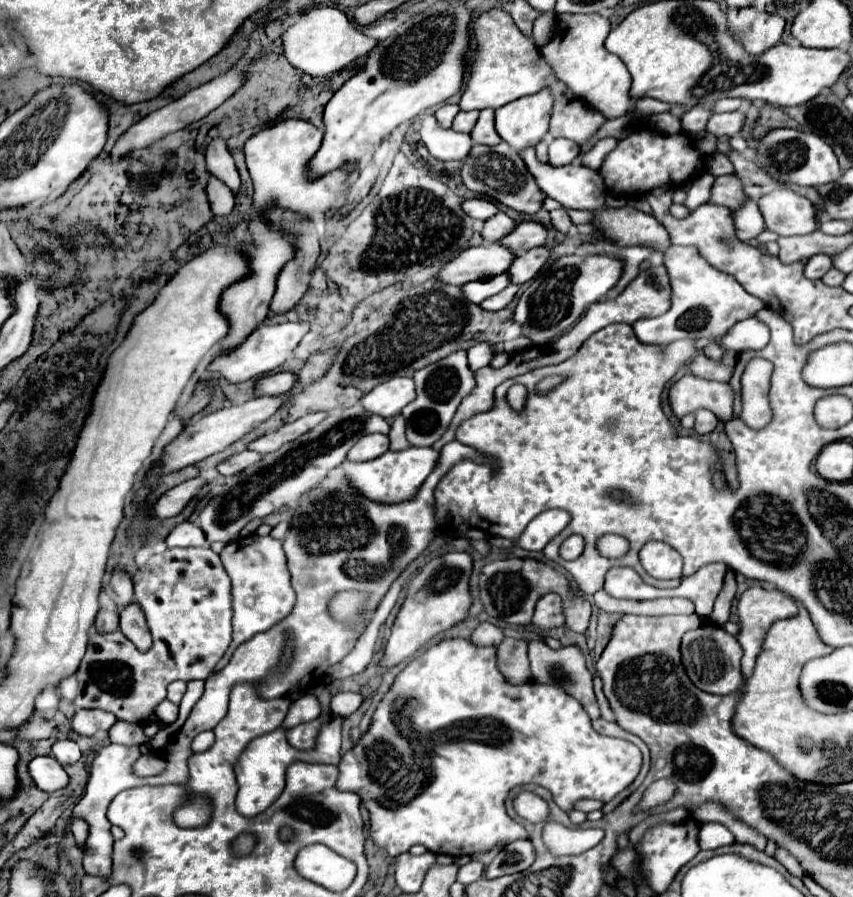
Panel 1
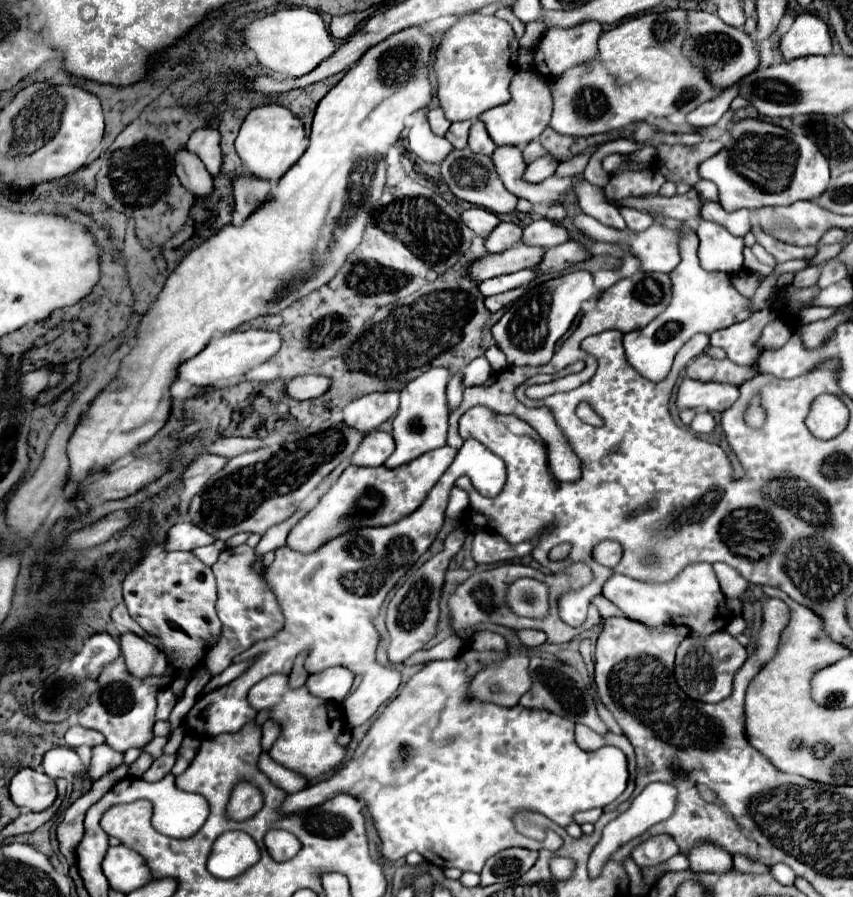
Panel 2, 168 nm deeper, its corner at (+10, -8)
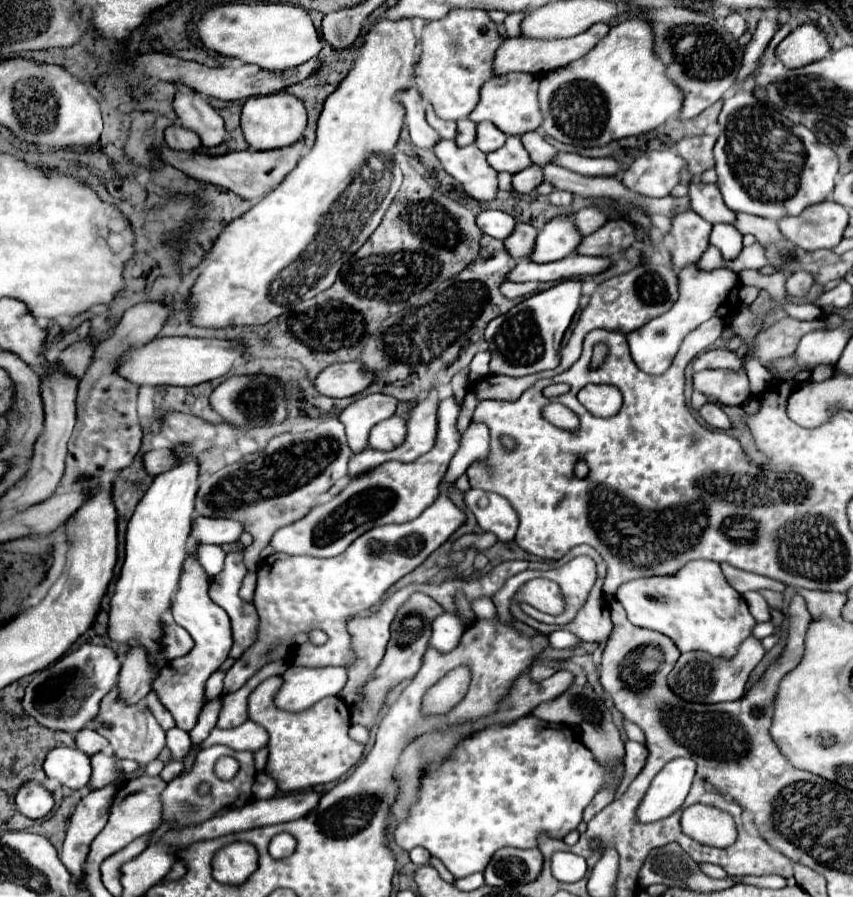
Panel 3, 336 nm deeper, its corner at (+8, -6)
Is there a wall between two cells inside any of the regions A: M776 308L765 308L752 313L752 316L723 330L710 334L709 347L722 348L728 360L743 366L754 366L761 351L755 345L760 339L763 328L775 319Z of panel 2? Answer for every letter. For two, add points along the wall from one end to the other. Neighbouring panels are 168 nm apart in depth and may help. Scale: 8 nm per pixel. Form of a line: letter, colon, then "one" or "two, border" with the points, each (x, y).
A: one

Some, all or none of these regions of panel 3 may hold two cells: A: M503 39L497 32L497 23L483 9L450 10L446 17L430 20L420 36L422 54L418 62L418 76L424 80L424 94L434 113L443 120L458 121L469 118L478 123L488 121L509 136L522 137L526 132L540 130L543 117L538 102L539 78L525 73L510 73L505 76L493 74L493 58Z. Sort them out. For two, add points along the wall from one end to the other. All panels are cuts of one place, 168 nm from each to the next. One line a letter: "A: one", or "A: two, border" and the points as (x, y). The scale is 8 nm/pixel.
A: two, border (494, 75), (481, 86), (477, 103), (467, 114), (467, 117)

